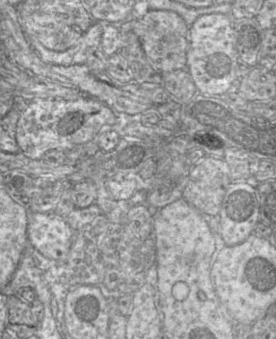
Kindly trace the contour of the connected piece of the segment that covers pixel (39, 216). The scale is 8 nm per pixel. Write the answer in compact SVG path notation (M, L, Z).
M29 211L28 242L44 256L58 261L67 257L76 231L56 212Z

